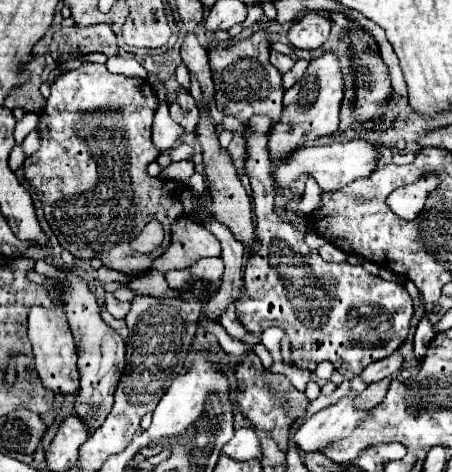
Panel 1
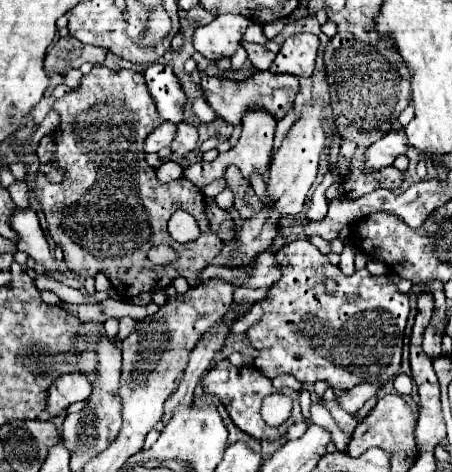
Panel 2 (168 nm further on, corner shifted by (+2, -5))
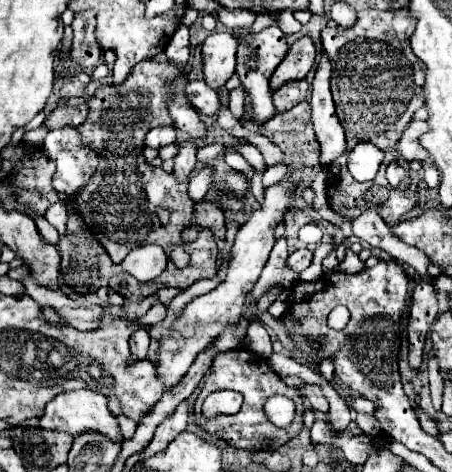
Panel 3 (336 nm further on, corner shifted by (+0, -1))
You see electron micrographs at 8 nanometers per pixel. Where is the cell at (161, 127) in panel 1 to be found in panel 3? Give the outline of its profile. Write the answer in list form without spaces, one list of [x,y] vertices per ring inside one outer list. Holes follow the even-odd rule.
[[[156,127],[146,135],[146,145],[152,149],[162,149],[164,145],[170,145],[176,141],[176,129],[174,127]]]

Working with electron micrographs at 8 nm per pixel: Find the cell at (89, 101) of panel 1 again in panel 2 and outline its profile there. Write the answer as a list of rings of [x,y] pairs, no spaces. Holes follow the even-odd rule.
[[[96,67],[88,75],[82,77],[82,83],[66,93],[62,99],[56,99],[54,111],[60,115],[60,125],[52,133],[56,151],[54,151],[54,167],[62,171],[62,181],[54,183],[50,181],[48,175],[38,171],[34,175],[32,191],[36,193],[36,199],[46,215],[48,221],[48,231],[54,239],[54,243],[64,251],[64,261],[70,271],[74,271],[80,277],[104,273],[114,289],[124,295],[126,299],[140,295],[142,291],[154,291],[168,287],[178,275],[186,277],[190,285],[196,285],[198,273],[214,259],[220,255],[220,249],[224,247],[222,239],[212,231],[206,209],[202,205],[202,191],[190,183],[188,179],[180,177],[168,185],[160,185],[156,181],[154,169],[146,163],[146,153],[144,153],[144,141],[146,137],[164,121],[160,113],[156,111],[156,105],[146,89],[144,75],[136,71],[120,71],[112,73],[106,67]],[[184,209],[188,211],[198,227],[202,239],[190,241],[190,243],[176,243],[172,241],[166,223],[168,219],[178,211]],[[154,245],[170,245],[176,253],[178,259],[172,261],[170,265],[156,267],[154,263],[148,261],[146,253]]]

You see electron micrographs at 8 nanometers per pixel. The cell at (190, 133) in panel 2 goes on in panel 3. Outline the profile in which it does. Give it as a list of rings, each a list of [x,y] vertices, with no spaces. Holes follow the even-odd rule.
[[[182,143],[180,153],[174,157],[174,175],[178,181],[188,181],[190,173],[196,165],[196,145],[194,143]]]

